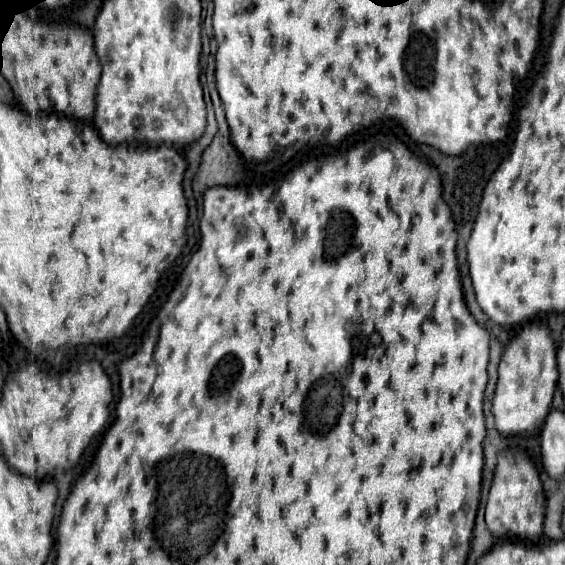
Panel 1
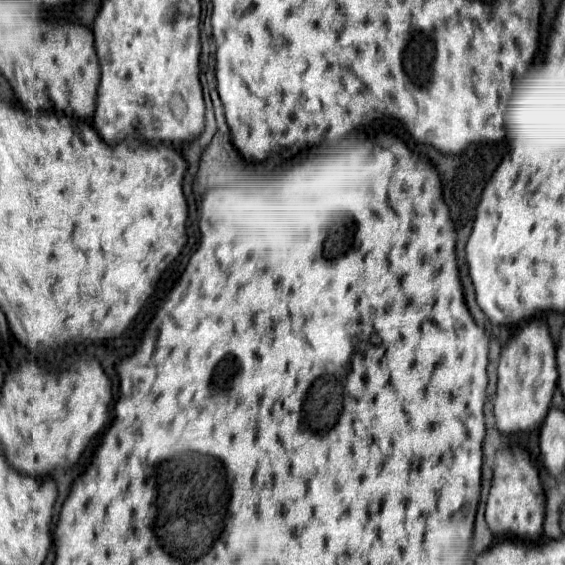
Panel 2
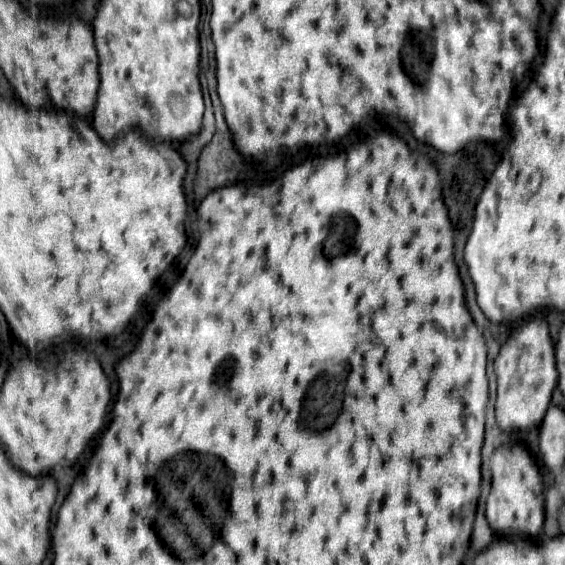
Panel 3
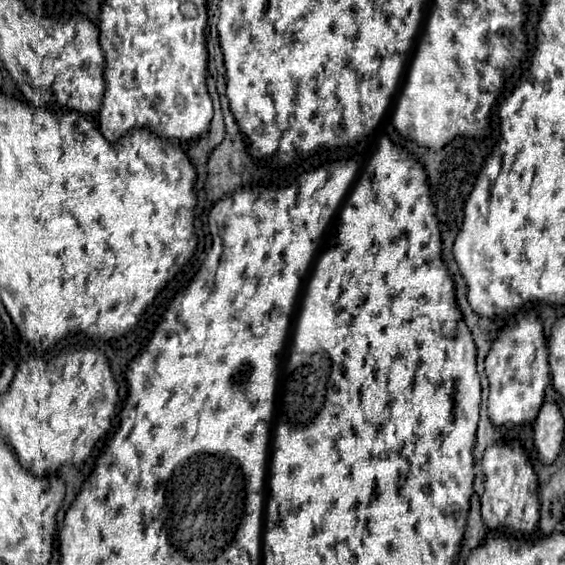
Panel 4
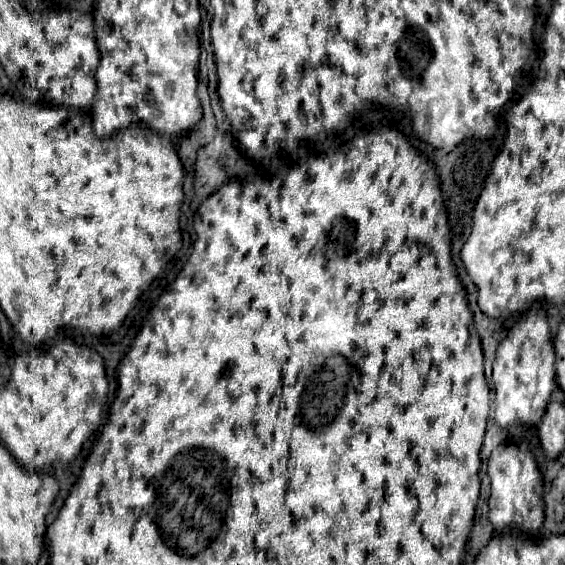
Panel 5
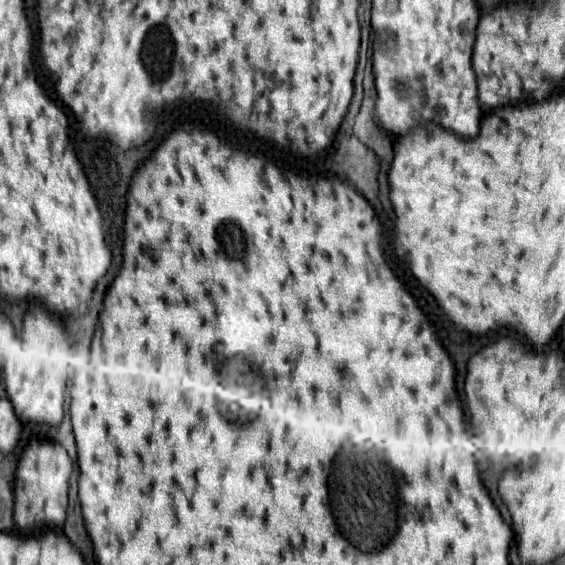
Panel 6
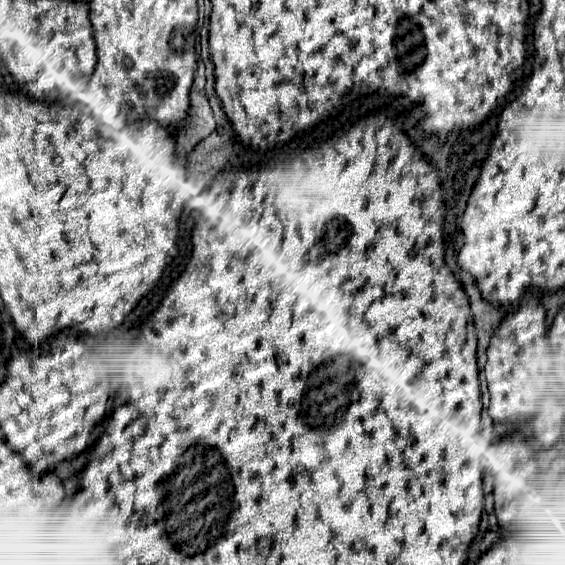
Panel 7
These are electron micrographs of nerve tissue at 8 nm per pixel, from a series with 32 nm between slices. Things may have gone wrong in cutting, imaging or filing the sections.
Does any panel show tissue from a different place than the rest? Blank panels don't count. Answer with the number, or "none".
none

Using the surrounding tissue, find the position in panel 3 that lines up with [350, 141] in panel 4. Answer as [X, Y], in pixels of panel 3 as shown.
[332, 136]

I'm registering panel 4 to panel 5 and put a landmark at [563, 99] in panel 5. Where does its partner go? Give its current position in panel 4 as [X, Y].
[554, 97]

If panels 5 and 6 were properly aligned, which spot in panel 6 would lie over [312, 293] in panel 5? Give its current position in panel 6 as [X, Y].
[259, 294]

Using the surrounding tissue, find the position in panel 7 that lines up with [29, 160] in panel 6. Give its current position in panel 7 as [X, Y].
[538, 156]

